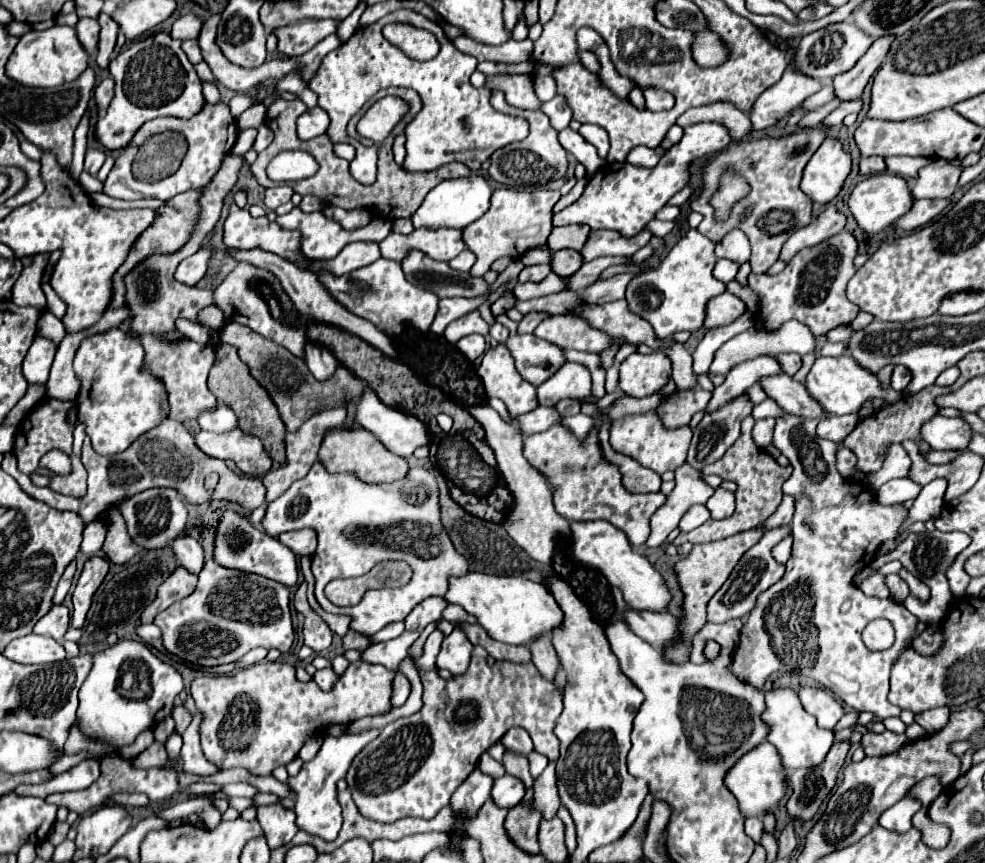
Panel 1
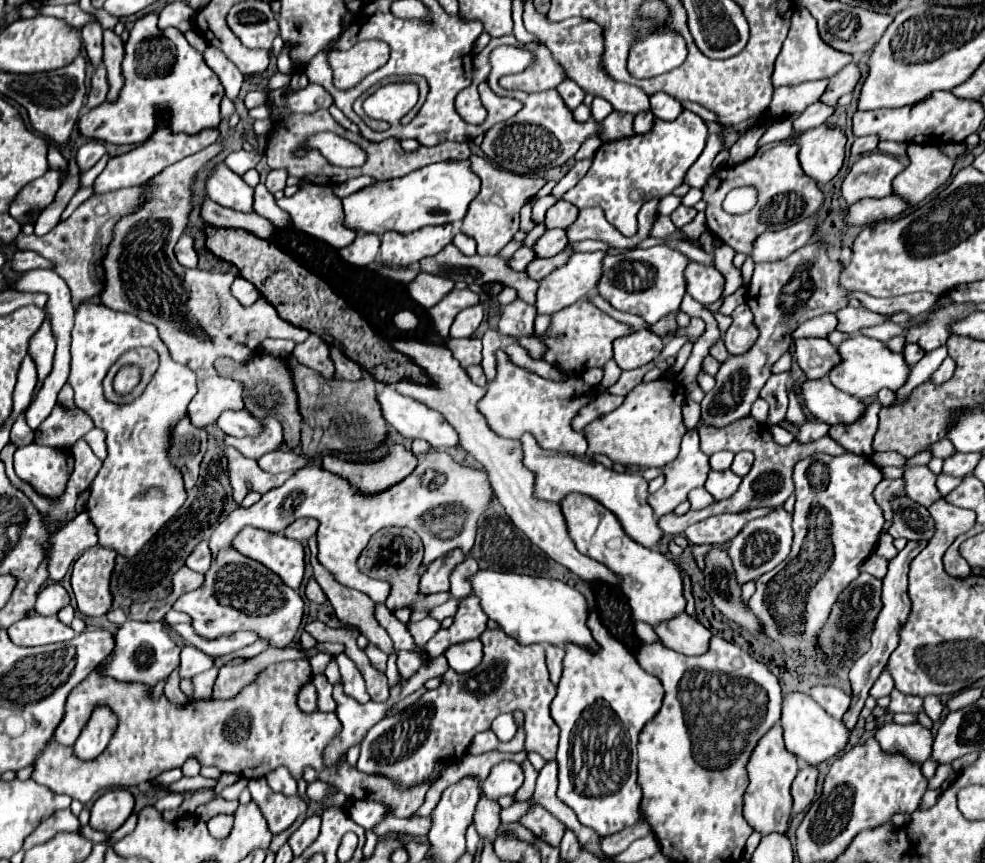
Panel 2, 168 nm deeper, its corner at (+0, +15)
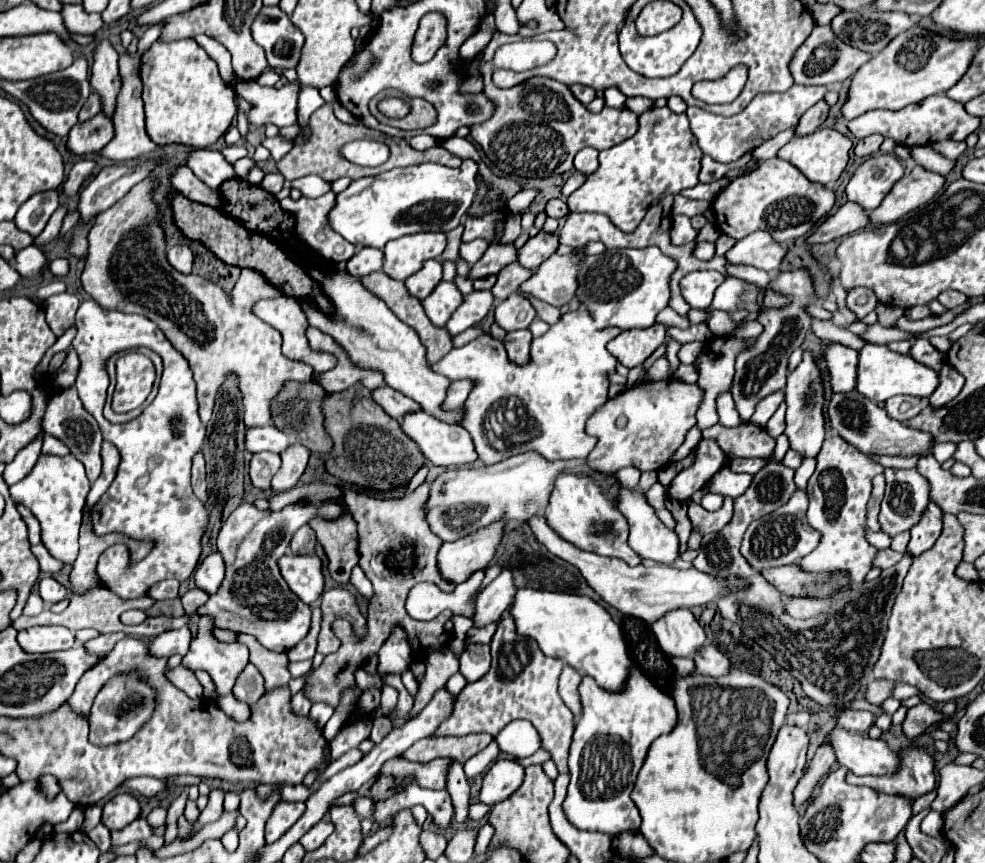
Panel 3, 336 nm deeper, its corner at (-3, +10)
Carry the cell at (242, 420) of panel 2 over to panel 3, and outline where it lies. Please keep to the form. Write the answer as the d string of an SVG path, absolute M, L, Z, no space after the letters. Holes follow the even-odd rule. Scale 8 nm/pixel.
M275 425L265 427L245 427L245 449L249 453L261 453L261 451L273 451L281 453L291 443L291 437L279 431Z

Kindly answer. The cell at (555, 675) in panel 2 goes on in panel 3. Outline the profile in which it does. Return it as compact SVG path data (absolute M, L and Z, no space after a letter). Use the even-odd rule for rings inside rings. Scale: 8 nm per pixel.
M565 665L559 675L559 695L575 715L579 713L579 697L577 697L579 681L581 681L581 675L577 673L577 669Z

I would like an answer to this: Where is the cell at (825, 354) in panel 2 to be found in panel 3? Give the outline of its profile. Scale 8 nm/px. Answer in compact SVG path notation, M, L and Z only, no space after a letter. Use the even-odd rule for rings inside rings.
M823 343L823 359L827 365L833 391L851 391L857 377L857 351L841 343ZM833 347L839 347L833 353Z

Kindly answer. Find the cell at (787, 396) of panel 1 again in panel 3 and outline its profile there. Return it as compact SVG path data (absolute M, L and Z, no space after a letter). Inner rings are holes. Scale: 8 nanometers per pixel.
M857 391L849 393L833 393L827 405L827 415L831 421L831 429L837 431L847 443L861 449L861 453L875 453L875 455L911 455L911 453L927 453L933 445L929 433L921 433L917 429L909 429L903 423L889 419L883 407L877 407L867 397L861 397Z

